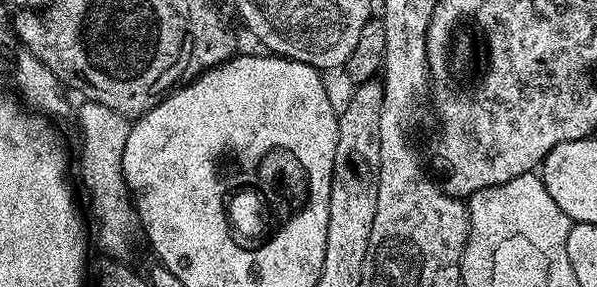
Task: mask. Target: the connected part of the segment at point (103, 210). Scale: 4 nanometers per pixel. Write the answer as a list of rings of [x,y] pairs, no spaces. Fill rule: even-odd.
[[[90,100],[82,103],[79,110],[79,130],[83,133],[83,155],[79,166],[83,169],[83,182],[95,201],[95,214],[99,217],[99,234],[103,237],[103,246],[108,255],[123,256],[127,250],[127,241],[134,230],[140,229],[139,216],[129,197],[127,181],[123,175],[123,153],[125,140],[129,140],[132,123],[123,115],[105,108],[105,104]]]

